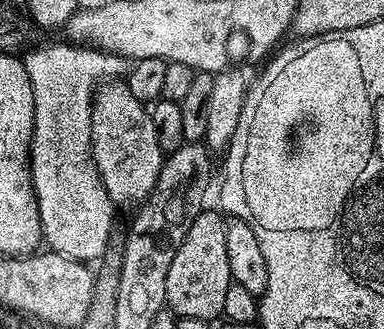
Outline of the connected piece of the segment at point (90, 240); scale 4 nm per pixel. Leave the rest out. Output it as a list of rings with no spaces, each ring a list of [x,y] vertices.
[[[63,41],[39,45],[21,57],[25,71],[29,71],[29,83],[33,83],[35,122],[31,140],[31,178],[37,195],[46,248],[75,261],[95,263],[111,241],[111,228],[115,225],[117,207],[109,199],[109,191],[105,191],[105,183],[93,159],[91,104],[95,102],[95,90],[100,85],[108,79],[118,78],[124,72],[125,61],[116,53],[106,53],[84,43]]]

